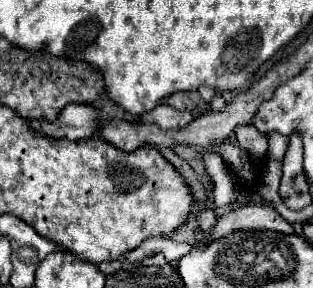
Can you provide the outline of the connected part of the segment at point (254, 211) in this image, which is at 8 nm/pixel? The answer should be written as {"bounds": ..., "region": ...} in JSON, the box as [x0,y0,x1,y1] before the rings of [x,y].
{"bounds":[212,206,296,240],"region":[[[242,206],[230,214],[224,214],[218,218],[218,224],[214,226],[212,240],[222,238],[234,230],[242,232],[260,232],[260,230],[276,230],[284,234],[296,232],[290,222],[286,222],[276,210],[264,208],[264,206]]]}

